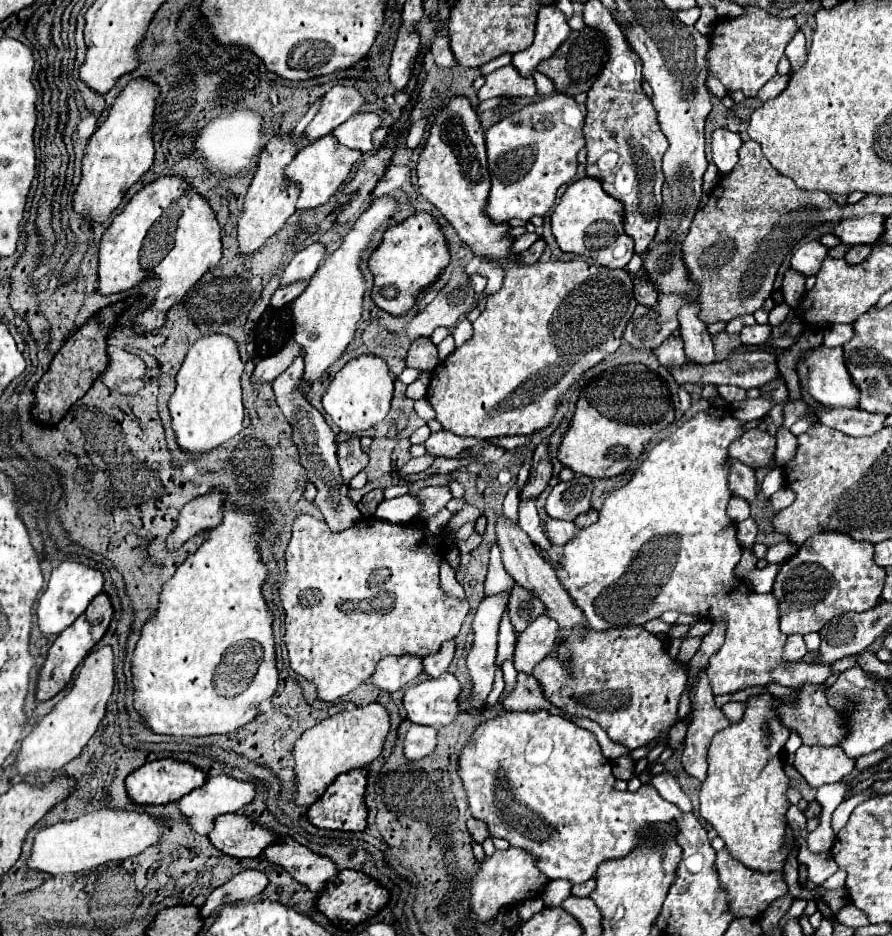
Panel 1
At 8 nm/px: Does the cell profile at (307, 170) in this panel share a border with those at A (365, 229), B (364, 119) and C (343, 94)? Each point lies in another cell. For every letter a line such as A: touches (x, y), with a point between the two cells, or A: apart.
A: apart
B: touches (344, 144)
C: touches (320, 138)

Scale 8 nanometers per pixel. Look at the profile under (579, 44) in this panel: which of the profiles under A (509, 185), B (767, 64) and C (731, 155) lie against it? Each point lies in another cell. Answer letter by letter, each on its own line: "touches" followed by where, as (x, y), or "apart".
A: touches (565, 93)
B: apart
C: apart

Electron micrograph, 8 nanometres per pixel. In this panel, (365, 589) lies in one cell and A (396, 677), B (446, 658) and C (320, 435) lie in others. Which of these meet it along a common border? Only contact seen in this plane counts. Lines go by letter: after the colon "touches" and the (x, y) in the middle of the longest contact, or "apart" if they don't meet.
A: touches (393, 655)
B: touches (439, 648)
C: touches (342, 530)

